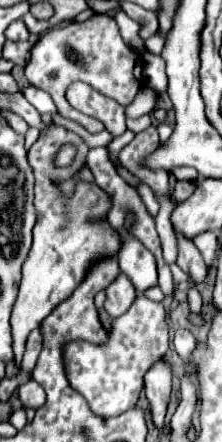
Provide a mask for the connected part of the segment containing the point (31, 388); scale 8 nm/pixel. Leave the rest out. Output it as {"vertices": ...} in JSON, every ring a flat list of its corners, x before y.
{"vertices":[[35,380,27,382,25,386,21,386,17,394,19,394,19,400,21,400,23,408,37,410,45,402,45,392,43,392,43,388]]}

